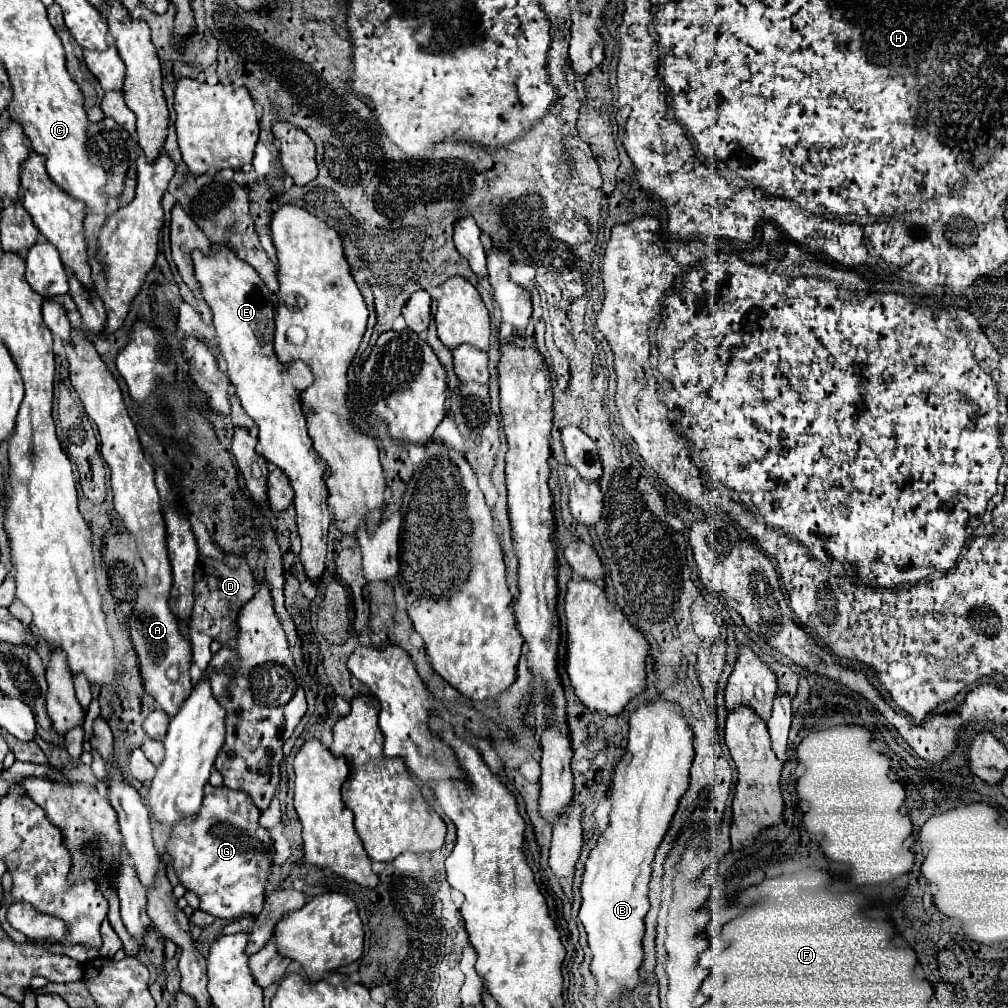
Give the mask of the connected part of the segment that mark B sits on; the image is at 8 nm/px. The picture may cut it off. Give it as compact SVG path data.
M664 697L640 705L636 713L630 715L630 735L628 747L620 763L614 771L612 783L612 811L610 823L606 831L598 837L596 847L590 851L590 857L584 865L582 875L582 907L580 921L588 933L588 945L592 949L592 973L598 981L598 993L608 1001L620 999L620 995L630 995L630 991L638 985L638 969L642 965L642 937L644 937L644 915L648 913L648 881L652 873L654 853L664 839L672 815L676 813L680 797L688 789L688 773L694 759L692 747L692 731L682 717L680 709Z

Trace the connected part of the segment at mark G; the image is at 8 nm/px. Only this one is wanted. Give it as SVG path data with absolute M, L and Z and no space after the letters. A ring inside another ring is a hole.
M208 783L198 813L186 817L186 821L178 825L178 831L170 833L166 843L170 863L180 883L198 895L202 911L220 919L258 915L262 911L274 841L270 831L258 823L260 815L262 811L254 807L248 793Z

